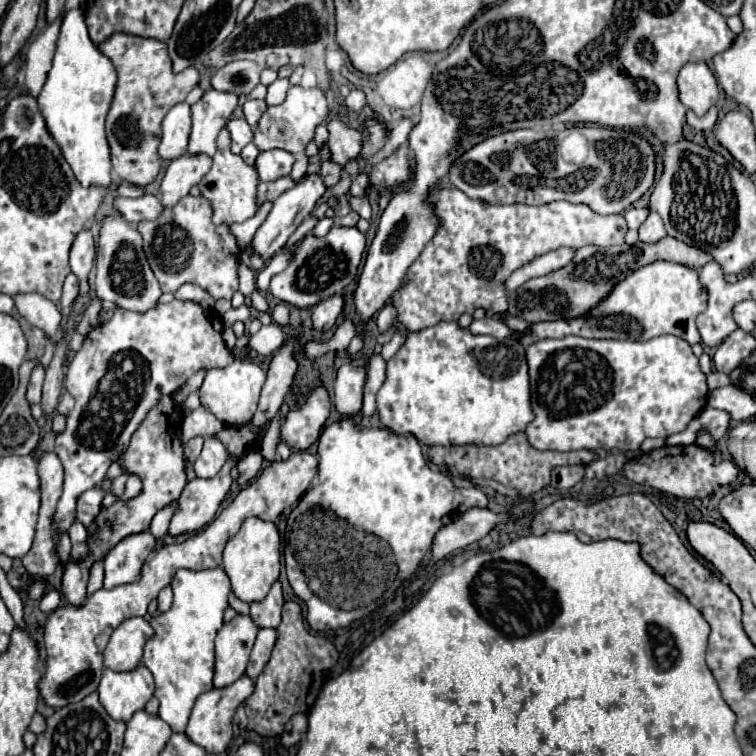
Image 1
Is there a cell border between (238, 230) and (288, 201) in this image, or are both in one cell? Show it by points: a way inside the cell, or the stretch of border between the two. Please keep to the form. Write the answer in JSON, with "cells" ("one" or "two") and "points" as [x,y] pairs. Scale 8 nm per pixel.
{"cells":"two","points":[[251,245],[255,232],[259,229],[259,226],[267,219],[268,213],[272,210],[273,203]]}

